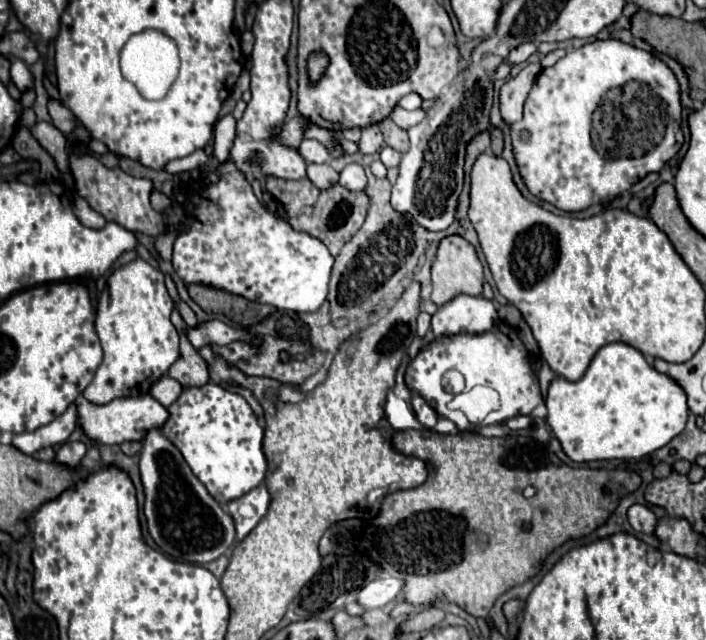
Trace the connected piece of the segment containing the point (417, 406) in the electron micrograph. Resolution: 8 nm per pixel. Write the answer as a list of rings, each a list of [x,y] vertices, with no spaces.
[[[414,395],[412,397],[412,409],[416,413],[416,419],[424,425],[424,427],[434,427],[438,421],[438,413],[424,401],[424,397]]]

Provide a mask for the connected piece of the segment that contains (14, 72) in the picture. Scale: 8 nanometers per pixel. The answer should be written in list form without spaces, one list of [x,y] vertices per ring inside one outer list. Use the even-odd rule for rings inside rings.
[[[12,59],[12,67],[10,67],[10,75],[12,75],[12,81],[14,85],[26,93],[30,89],[34,89],[34,77],[28,69],[28,65],[22,61],[22,59]]]

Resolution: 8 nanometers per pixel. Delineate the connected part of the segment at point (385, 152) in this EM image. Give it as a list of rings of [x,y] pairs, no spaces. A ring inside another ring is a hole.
[[[384,147],[384,149],[380,151],[380,161],[382,161],[386,167],[398,167],[400,157],[402,157],[402,155],[400,155],[396,149],[392,149],[392,147]]]

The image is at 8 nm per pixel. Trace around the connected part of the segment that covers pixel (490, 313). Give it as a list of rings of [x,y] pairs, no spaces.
[[[458,295],[432,317],[434,337],[456,337],[458,333],[488,333],[498,319],[496,307],[486,297]]]

